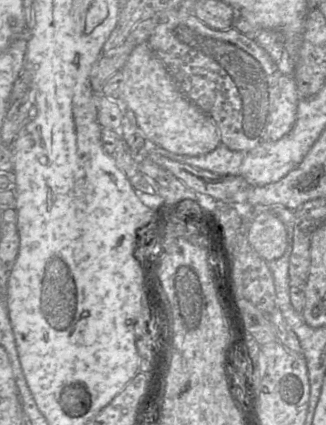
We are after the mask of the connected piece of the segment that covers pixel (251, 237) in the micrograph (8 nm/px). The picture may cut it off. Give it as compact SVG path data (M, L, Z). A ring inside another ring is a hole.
M270 211L254 217L247 230L247 239L254 252L266 262L281 258L287 249L285 226Z

